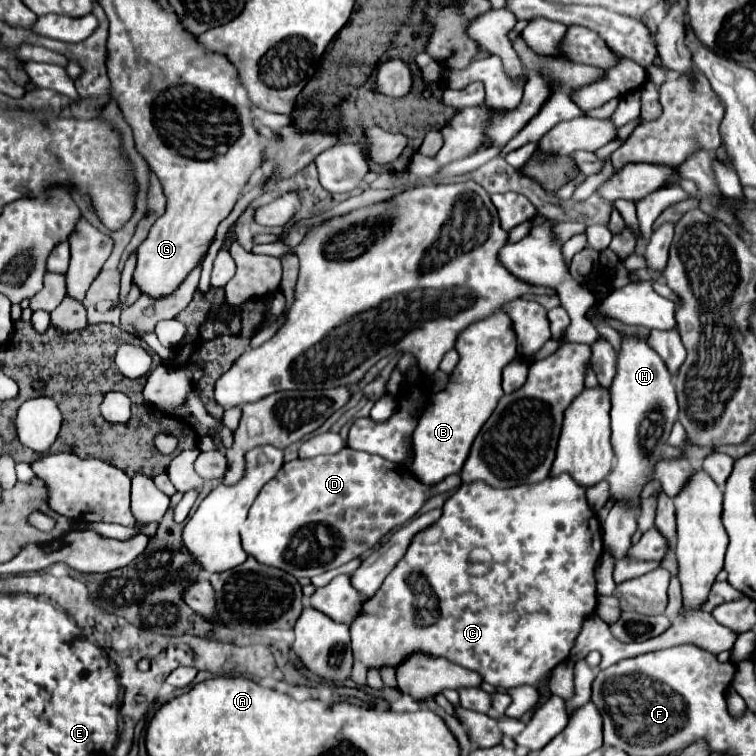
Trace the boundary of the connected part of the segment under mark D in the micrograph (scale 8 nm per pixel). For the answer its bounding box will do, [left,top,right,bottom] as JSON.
[241,447,461,579]

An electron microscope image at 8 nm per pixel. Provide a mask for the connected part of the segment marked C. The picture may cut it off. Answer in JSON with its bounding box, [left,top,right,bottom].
[351,473,603,687]

